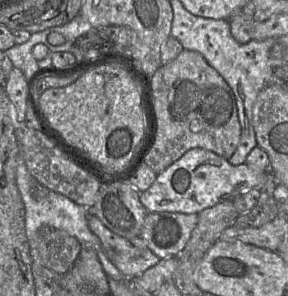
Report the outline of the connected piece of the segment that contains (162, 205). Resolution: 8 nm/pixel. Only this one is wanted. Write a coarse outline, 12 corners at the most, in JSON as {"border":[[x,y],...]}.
{"border":[[193,148],[140,193],[149,213],[199,214],[266,172]]}

